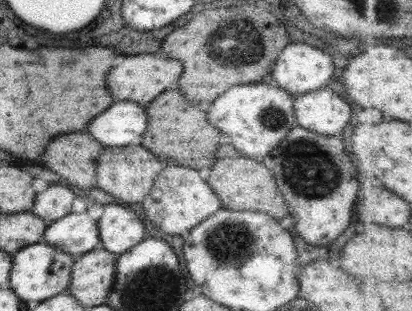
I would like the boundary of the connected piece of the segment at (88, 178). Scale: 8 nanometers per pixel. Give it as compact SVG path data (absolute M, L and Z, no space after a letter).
M85 132L63 134L47 144L43 164L85 192L96 187L95 158L101 150L103 146Z

